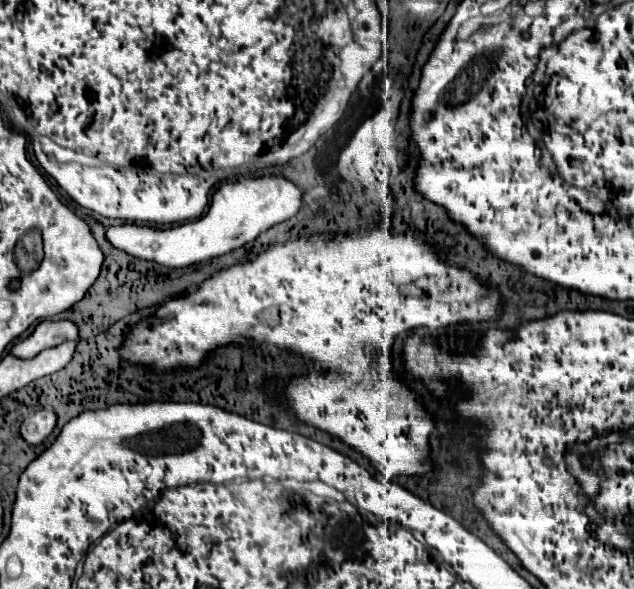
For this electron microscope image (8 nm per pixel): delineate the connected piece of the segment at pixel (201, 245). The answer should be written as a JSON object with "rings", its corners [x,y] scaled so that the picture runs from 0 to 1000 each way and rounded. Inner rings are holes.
{"rings":[[[416,299],[416,302],[374,306],[366,311],[358,307],[338,326],[328,360],[312,374],[265,390],[246,390],[215,380],[177,384],[167,390],[167,407],[180,421],[211,438],[249,445],[265,455],[293,455],[360,431],[372,421],[388,418],[391,411],[401,411],[423,387],[461,370],[473,350],[476,350],[476,326],[451,302]]]}

